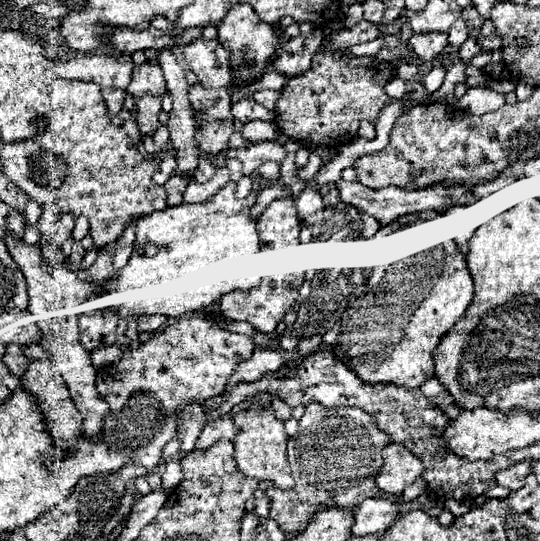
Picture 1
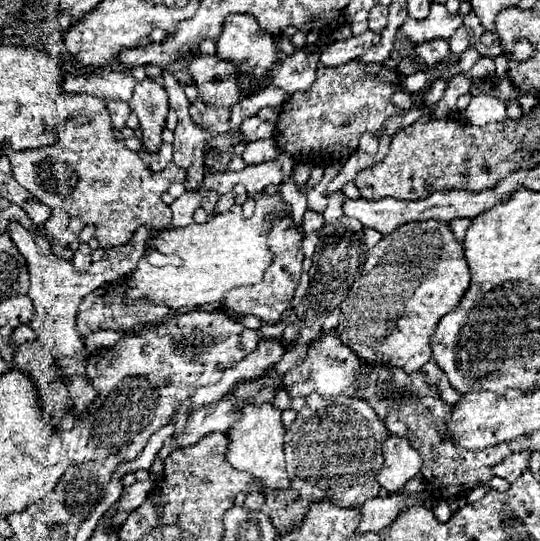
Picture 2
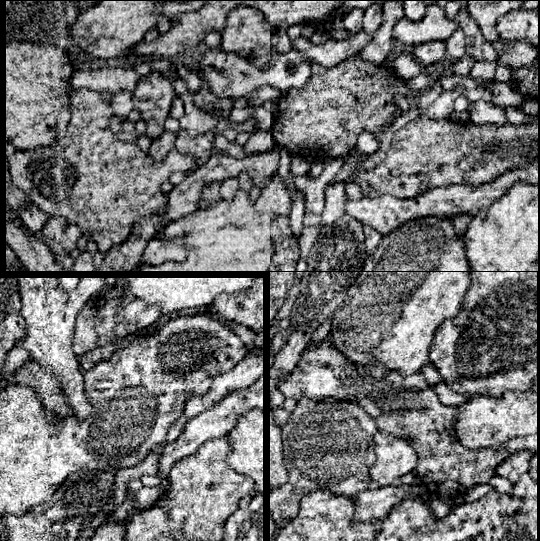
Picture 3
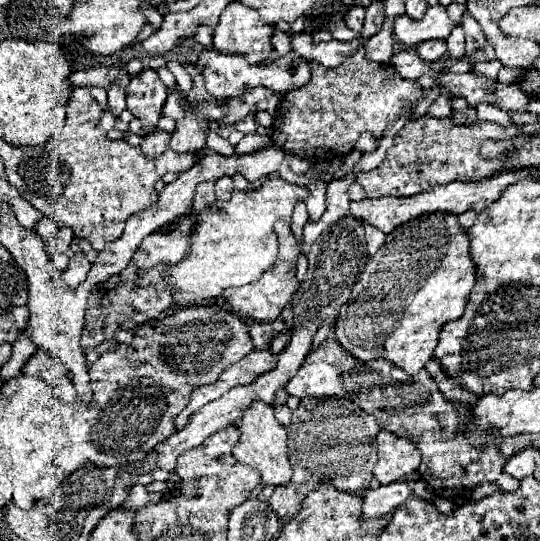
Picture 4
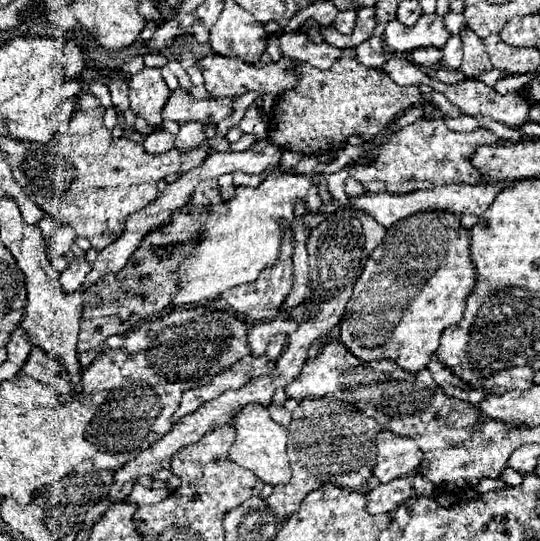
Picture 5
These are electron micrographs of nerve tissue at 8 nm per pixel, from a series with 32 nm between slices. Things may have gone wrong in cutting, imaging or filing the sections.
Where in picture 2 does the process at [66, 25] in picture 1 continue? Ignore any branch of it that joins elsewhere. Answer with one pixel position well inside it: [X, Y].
[120, 22]

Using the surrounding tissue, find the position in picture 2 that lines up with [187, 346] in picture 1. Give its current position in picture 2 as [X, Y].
[189, 338]

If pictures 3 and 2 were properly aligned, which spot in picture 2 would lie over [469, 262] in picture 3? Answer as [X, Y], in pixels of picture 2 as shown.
[469, 261]

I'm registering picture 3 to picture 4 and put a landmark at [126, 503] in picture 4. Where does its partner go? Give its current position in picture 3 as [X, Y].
[119, 510]

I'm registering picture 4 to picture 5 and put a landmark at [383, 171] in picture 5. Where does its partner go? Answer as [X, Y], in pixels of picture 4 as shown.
[388, 174]

